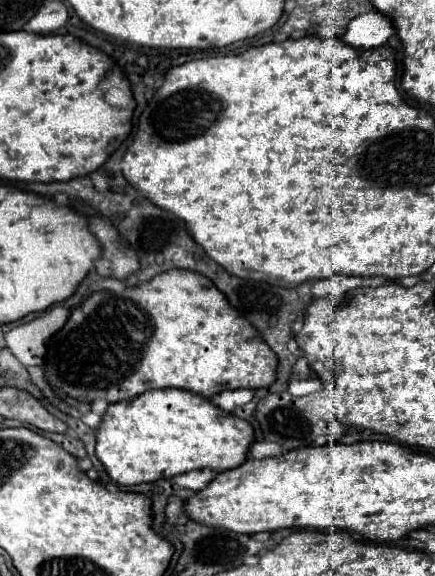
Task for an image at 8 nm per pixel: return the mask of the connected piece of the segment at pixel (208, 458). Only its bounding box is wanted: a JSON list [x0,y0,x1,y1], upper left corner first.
[95,389,253,485]

